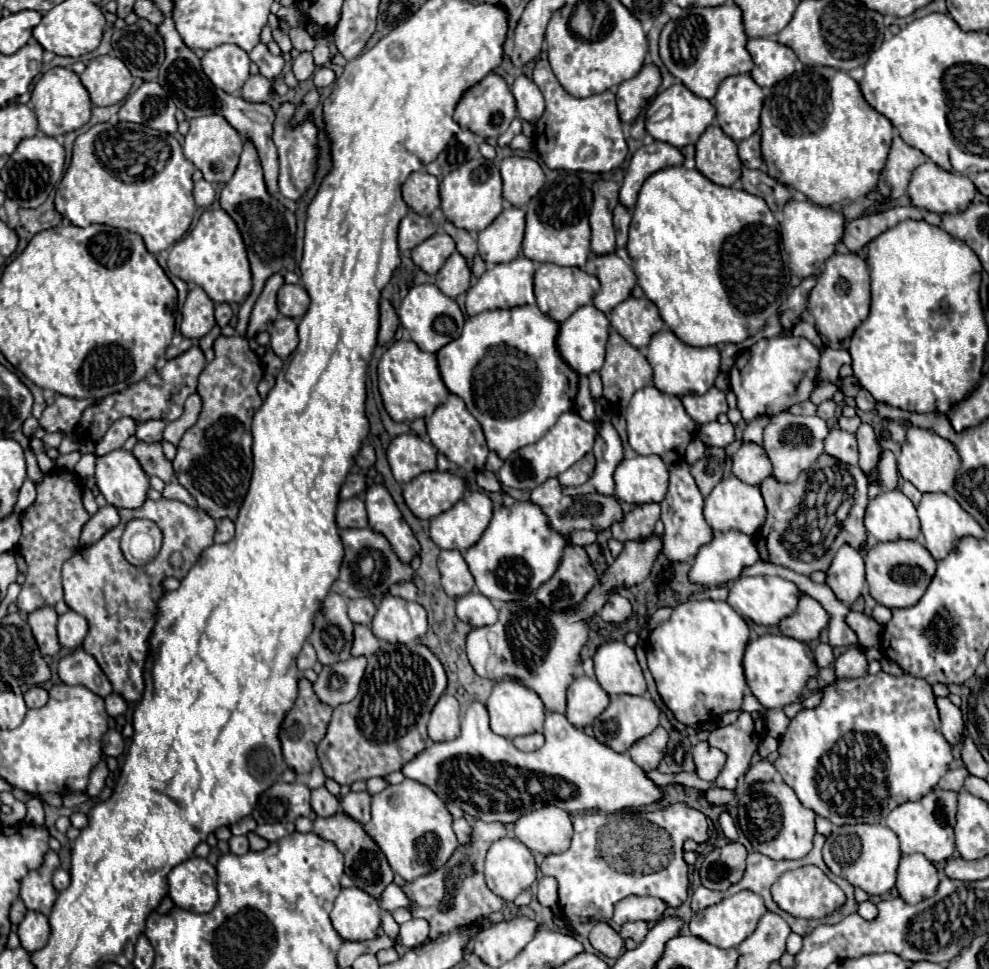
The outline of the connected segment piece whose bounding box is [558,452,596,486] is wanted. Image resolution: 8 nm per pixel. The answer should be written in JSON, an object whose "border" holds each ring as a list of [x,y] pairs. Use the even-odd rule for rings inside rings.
{"border":[[[586,454],[582,460],[578,460],[574,466],[570,466],[566,472],[562,472],[558,476],[560,484],[562,486],[580,486],[584,484],[590,476],[592,476],[592,470],[594,470],[594,454]]]}

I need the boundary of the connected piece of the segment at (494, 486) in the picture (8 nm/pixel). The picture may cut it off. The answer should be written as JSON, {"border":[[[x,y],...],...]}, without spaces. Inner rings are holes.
{"border":[[[484,470],[478,473],[476,481],[478,486],[486,492],[503,492],[500,483],[492,472]]]}

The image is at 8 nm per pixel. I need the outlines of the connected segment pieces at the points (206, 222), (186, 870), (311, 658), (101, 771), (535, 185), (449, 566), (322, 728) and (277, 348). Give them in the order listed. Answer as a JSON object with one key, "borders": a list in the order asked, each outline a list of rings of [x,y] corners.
{"borders":[[[[220,208],[218,210],[206,210],[200,216],[194,230],[188,232],[188,236],[184,240],[174,244],[174,248],[172,248],[170,256],[168,256],[168,270],[172,274],[176,274],[178,278],[182,278],[184,282],[194,282],[194,284],[202,286],[204,292],[214,302],[224,302],[224,304],[238,302],[238,304],[242,304],[246,300],[246,296],[250,294],[250,290],[252,290],[252,274],[250,274],[250,264],[248,264],[248,258],[246,258],[244,242],[240,238],[240,232],[238,232],[234,220]]],[[[190,858],[168,874],[168,896],[174,906],[206,914],[218,902],[216,868],[204,858]]],[[[306,642],[304,648],[302,648],[302,652],[298,654],[298,670],[304,672],[304,670],[312,668],[314,664],[316,664],[316,652],[314,652],[314,648],[310,646],[310,642]]],[[[100,762],[100,764],[92,770],[92,774],[90,774],[90,782],[88,782],[88,790],[86,790],[92,798],[96,798],[96,796],[100,794],[100,790],[104,788],[106,776],[108,776],[108,768],[106,768],[104,762]]],[[[504,158],[500,164],[500,174],[504,182],[504,198],[516,208],[526,206],[544,186],[542,168],[530,158]]],[[[442,550],[438,556],[438,570],[448,596],[460,598],[474,588],[474,578],[458,550]]],[[[306,678],[298,680],[298,700],[294,702],[292,710],[286,714],[282,726],[280,726],[280,742],[282,742],[282,754],[286,764],[298,774],[308,774],[316,762],[316,746],[324,738],[328,722],[332,718],[332,708],[328,704],[322,704],[320,698],[316,698],[316,692],[312,690],[312,682]]],[[[280,316],[274,322],[270,346],[278,358],[286,360],[296,350],[296,346],[298,346],[298,330],[296,328],[298,328],[296,322],[286,316]]]]}

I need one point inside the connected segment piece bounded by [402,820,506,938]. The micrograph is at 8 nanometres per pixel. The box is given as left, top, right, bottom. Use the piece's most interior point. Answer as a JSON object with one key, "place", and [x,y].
{"place":[456,894]}

